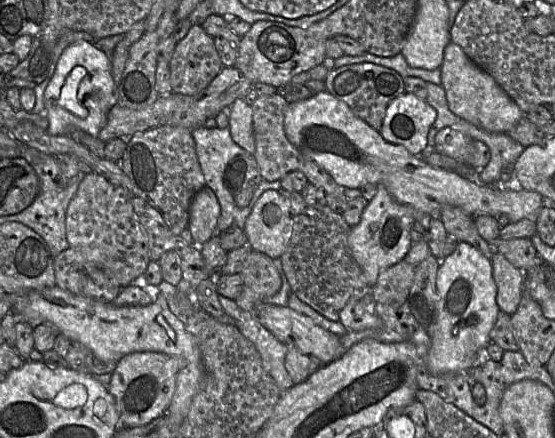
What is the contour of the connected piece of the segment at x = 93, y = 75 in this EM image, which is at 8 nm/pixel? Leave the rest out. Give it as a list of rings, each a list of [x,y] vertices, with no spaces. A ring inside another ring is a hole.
[[[86,41],[69,45],[63,51],[44,92],[44,112],[49,121],[49,134],[68,135],[71,128],[78,128],[98,137],[114,106],[113,86],[111,55]]]

